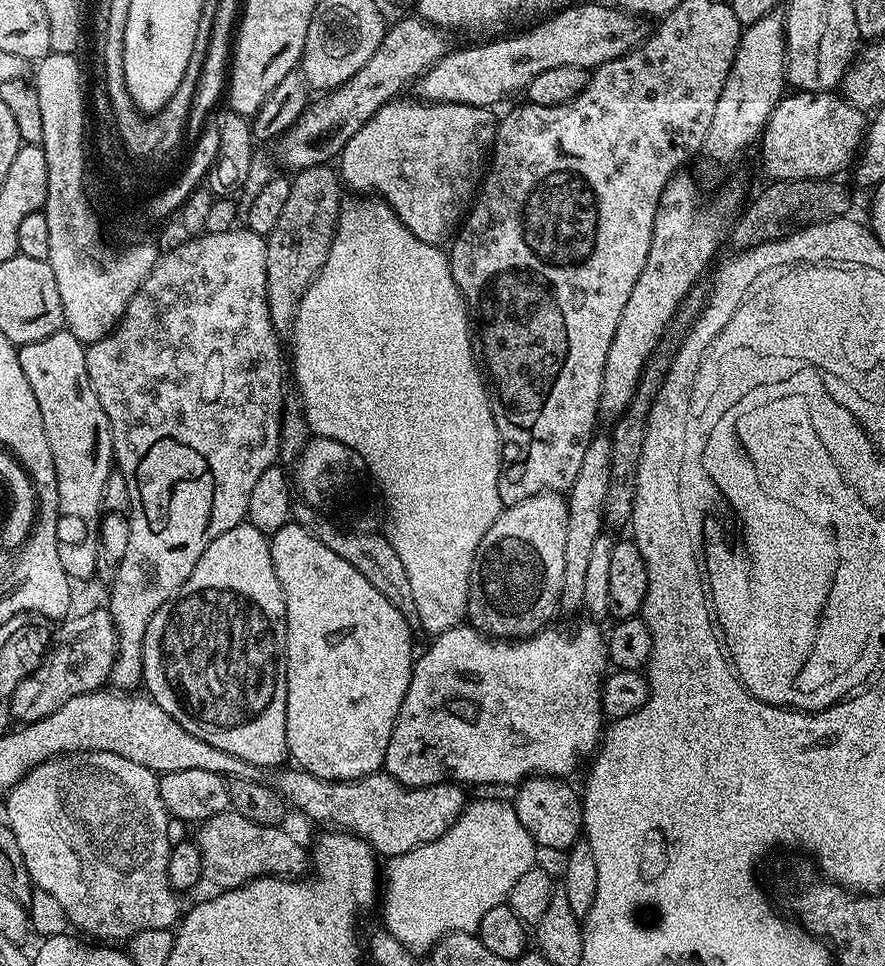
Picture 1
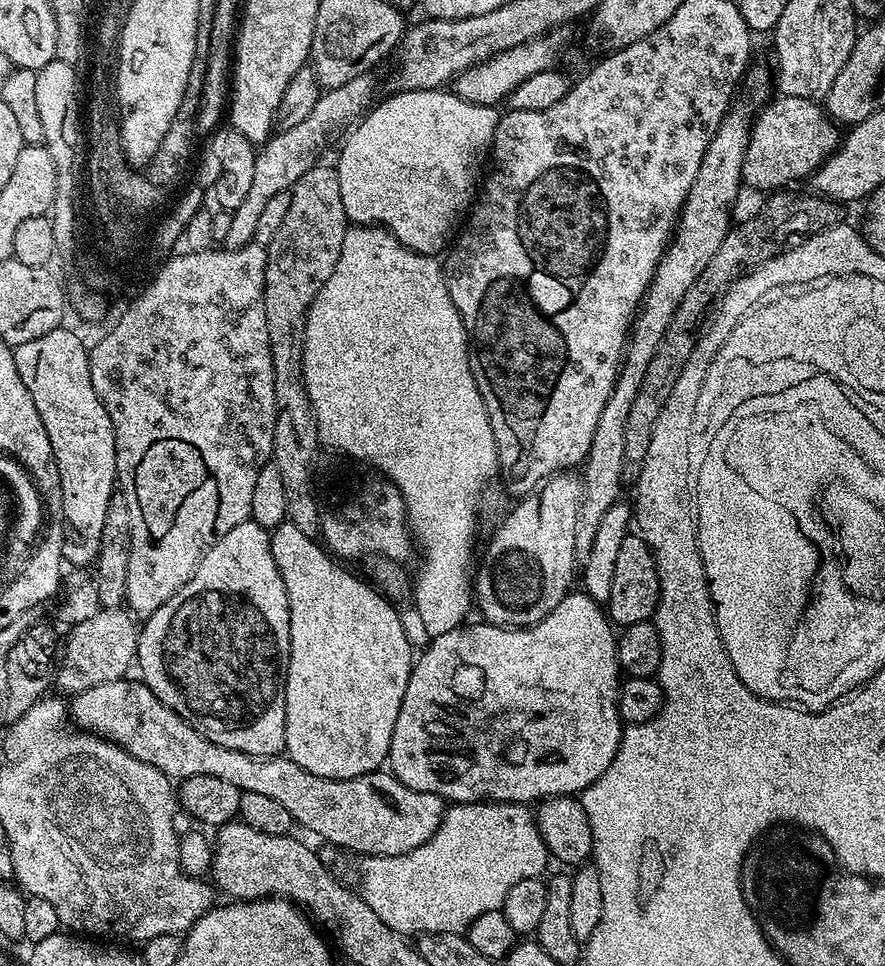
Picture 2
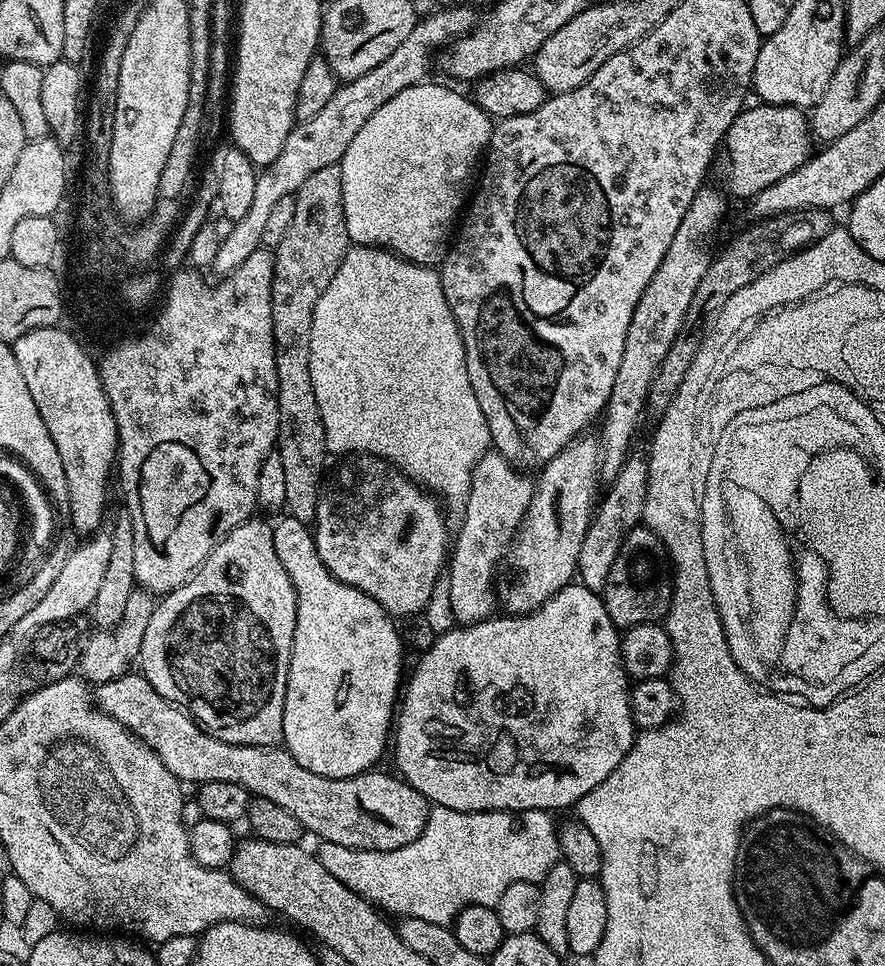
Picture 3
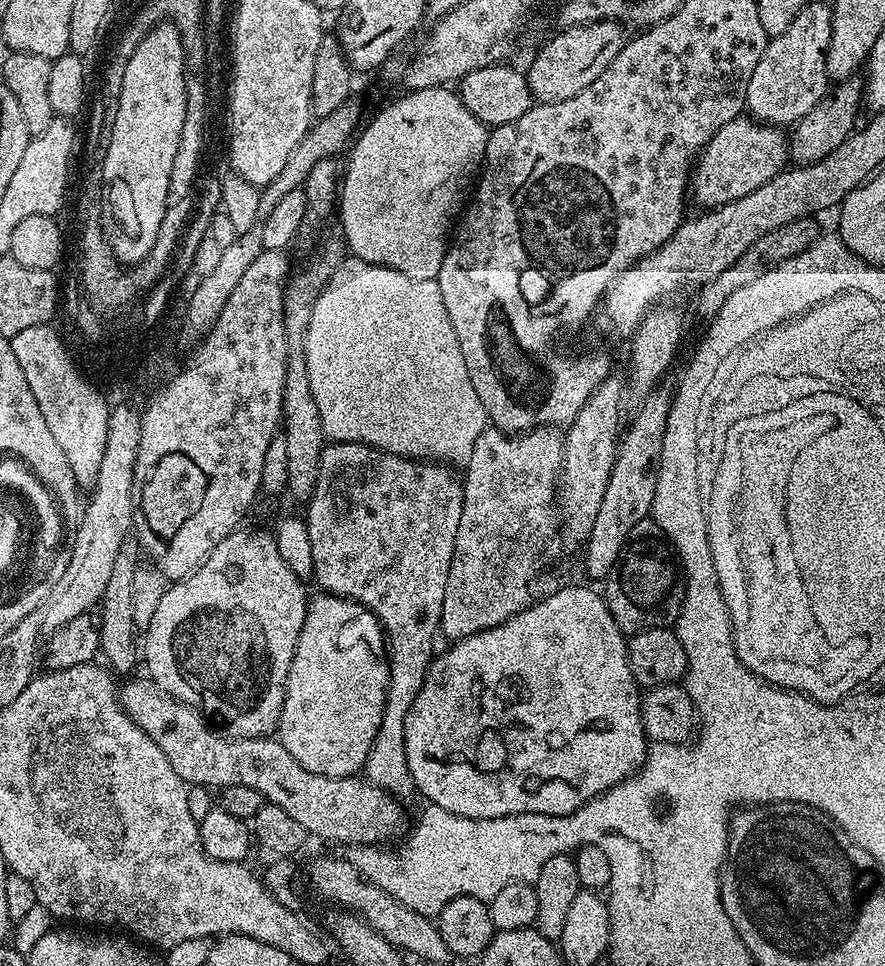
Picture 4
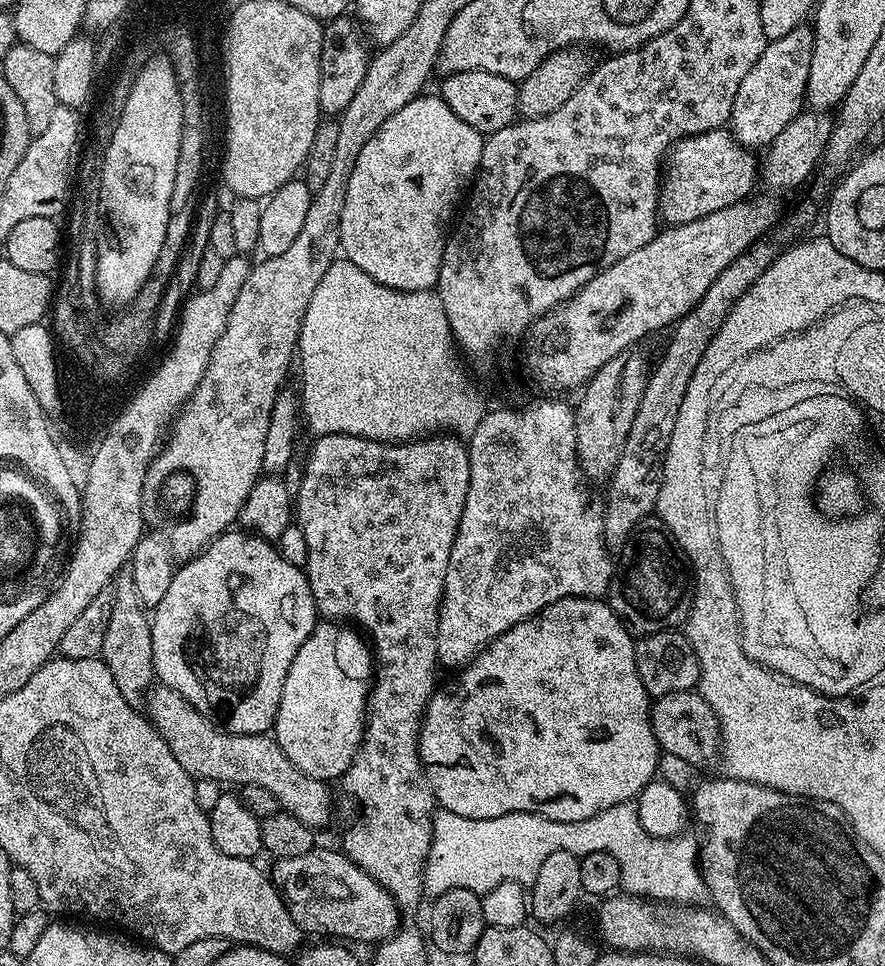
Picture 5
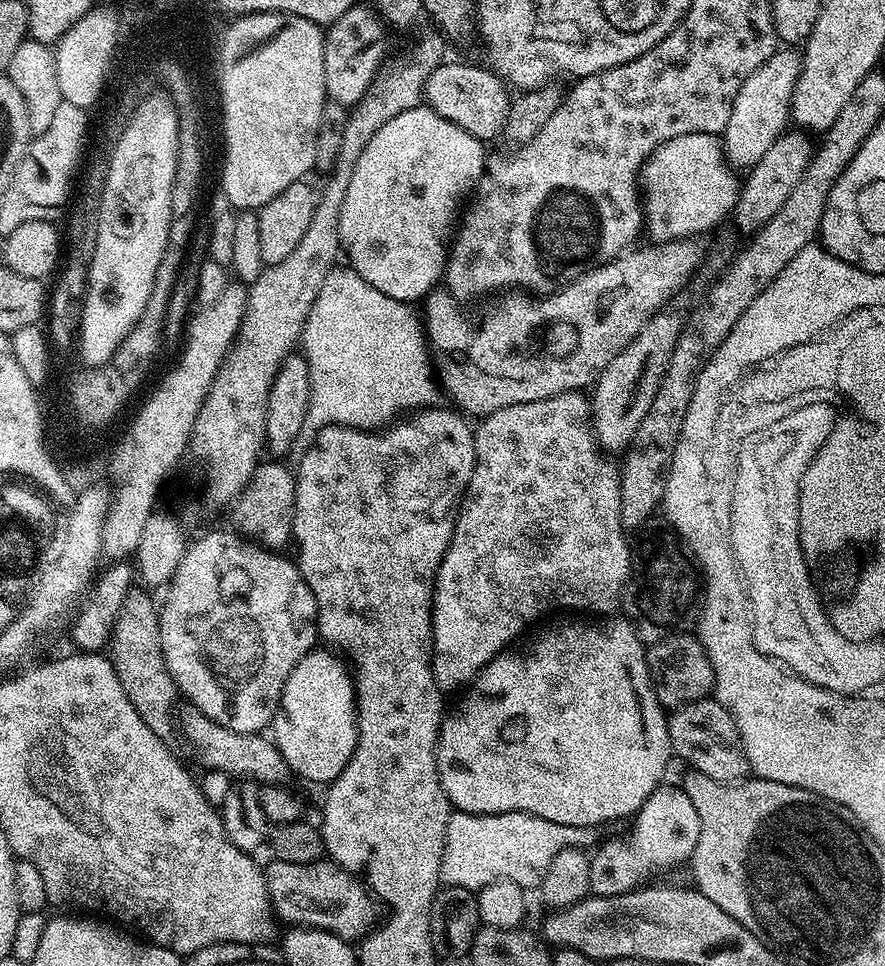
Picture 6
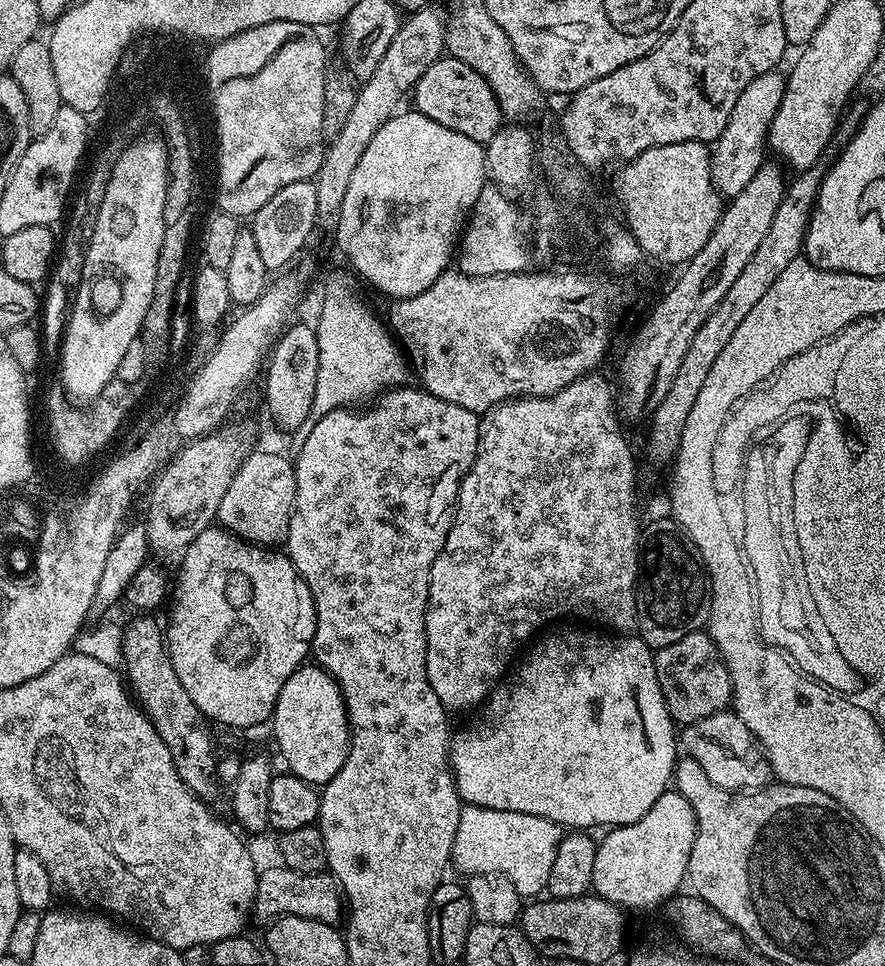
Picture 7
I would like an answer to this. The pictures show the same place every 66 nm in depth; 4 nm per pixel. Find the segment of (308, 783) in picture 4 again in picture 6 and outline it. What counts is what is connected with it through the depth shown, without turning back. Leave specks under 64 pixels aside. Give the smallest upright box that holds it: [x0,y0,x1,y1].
[178,703,289,784]

